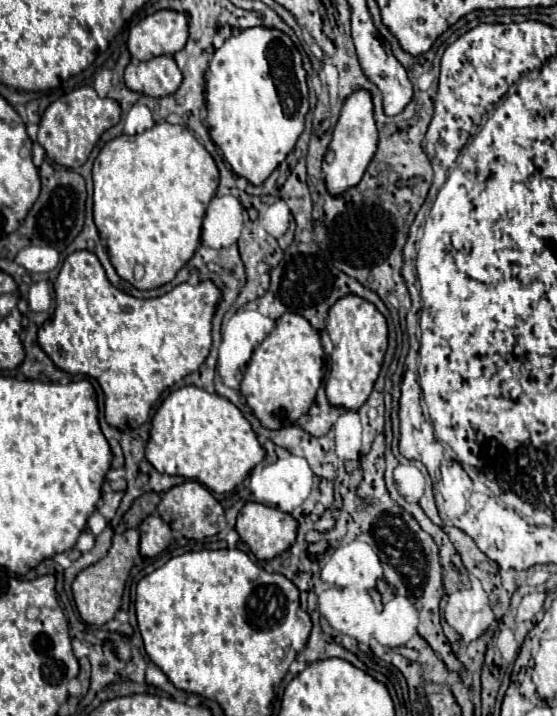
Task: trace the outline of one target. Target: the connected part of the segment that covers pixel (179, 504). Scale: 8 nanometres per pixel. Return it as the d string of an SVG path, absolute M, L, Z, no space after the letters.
M185 481L181 485L171 487L167 493L163 493L157 513L173 531L181 533L187 539L205 539L205 537L217 535L227 525L225 515L223 515L223 507L211 495L211 491L205 485L201 485L199 481Z

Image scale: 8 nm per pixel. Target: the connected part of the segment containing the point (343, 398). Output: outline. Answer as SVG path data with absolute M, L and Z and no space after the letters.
M347 295L339 299L327 317L327 333L333 343L331 373L327 379L327 399L333 407L347 411L359 411L359 407L371 395L371 387L381 371L381 363L387 351L387 323L385 317L361 297Z

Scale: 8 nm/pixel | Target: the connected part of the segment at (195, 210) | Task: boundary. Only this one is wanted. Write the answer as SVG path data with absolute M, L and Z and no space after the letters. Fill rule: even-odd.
M161 121L141 135L119 135L105 143L93 165L93 183L93 219L99 237L107 243L109 259L117 275L137 289L155 289L173 281L177 271L201 245L201 221L209 201L217 191L219 171L209 151L193 137L189 129ZM135 263L145 267L145 277L141 281L133 279Z

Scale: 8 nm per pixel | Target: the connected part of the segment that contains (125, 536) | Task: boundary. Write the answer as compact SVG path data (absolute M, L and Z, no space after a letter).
M129 529L121 535L113 537L111 549L109 553L97 561L95 565L83 569L71 589L73 589L73 599L77 605L77 611L81 615L81 619L89 625L105 625L107 621L111 621L117 613L117 609L121 607L121 597L123 597L123 589L125 589L125 581L129 577L129 571L133 567L133 557L139 553L139 531L137 529Z

